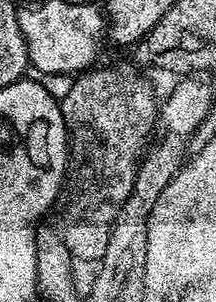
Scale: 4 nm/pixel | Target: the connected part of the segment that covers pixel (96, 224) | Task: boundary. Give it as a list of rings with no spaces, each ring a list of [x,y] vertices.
[[[90,68],[76,75],[70,92],[59,102],[65,125],[71,131],[71,145],[65,178],[55,203],[55,225],[63,236],[63,244],[67,244],[67,252],[71,252],[78,263],[92,264],[100,263],[101,257],[107,252],[113,226],[121,215],[125,201],[131,196],[137,167],[150,141],[149,133],[154,133],[159,113],[158,99],[153,99],[153,90],[147,79],[140,78],[133,70],[97,69]]]

